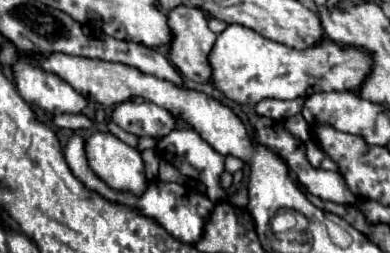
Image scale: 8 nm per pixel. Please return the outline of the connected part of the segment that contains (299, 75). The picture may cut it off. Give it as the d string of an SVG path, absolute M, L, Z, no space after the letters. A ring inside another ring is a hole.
M228 25L216 39L210 65L212 81L228 99L240 105L256 105L262 99L288 101L304 97L308 89L310 95L320 91L360 91L374 69L374 59L364 49L338 45L330 39L322 39L308 49L292 49L244 25Z

